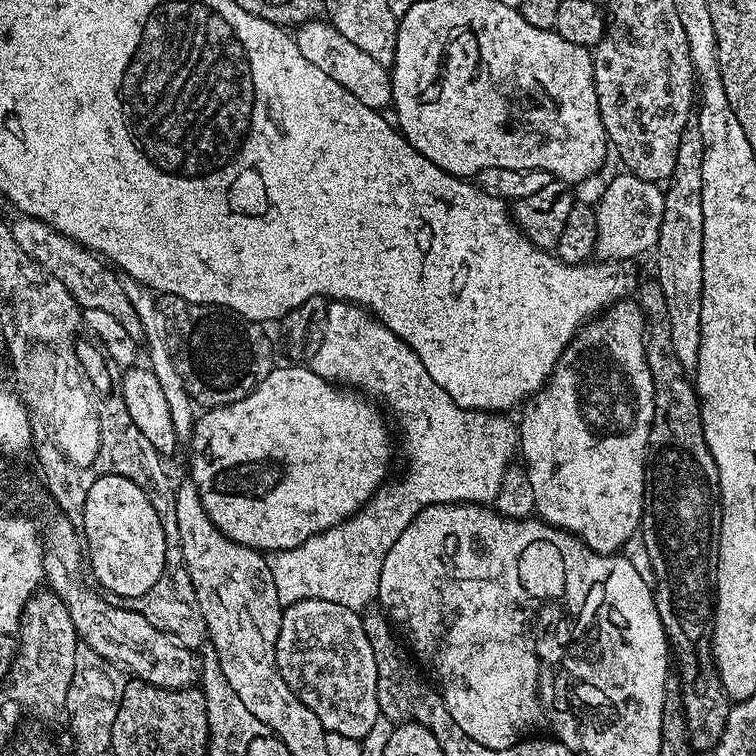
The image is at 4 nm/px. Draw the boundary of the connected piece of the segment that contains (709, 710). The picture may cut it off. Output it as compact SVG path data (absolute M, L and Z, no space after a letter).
M654 278L640 288L638 303L646 317L646 331L644 333L644 349L646 360L650 366L650 378L654 378L654 422L650 430L650 442L648 443L648 458L646 461L646 495L644 498L644 518L640 521L639 531L644 538L646 554L650 554L650 566L654 570L654 595L656 597L656 609L660 615L660 621L664 627L664 633L668 635L668 642L671 651L674 653L674 660L680 663L678 675L680 677L680 693L682 694L682 706L684 717L688 727L688 741L697 753L707 754L716 745L718 738L722 738L722 730L726 726L730 701L724 693L722 682L716 673L716 663L712 661L712 623L716 620L716 563L718 562L718 542L720 541L720 483L718 482L718 470L714 466L714 458L706 446L706 438L702 430L702 418L700 417L700 399L696 397L696 390L689 373L685 372L682 363L678 362L676 351L673 349L673 339L670 338L670 318L666 314L666 294L662 294L662 286Z

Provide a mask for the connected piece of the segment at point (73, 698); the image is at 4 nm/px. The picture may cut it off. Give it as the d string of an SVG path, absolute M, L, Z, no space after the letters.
M83 642L77 645L74 673L70 678L64 712L66 716L70 716L70 724L78 738L78 744L86 753L107 751L111 747L113 724L125 696L127 681L127 673L117 664L104 659Z

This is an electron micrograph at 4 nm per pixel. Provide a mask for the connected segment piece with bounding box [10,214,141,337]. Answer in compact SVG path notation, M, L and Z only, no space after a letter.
M13 215L10 225L18 246L22 246L25 254L32 256L50 274L54 274L54 278L58 278L58 282L62 282L62 286L66 286L66 290L76 299L81 309L106 310L106 314L114 314L114 318L118 318L118 322L122 322L122 326L126 326L126 330L131 336L139 337L141 335L138 314L134 310L130 298L124 293L121 277L101 257L94 252L89 252L87 248L83 248L76 241L33 216Z

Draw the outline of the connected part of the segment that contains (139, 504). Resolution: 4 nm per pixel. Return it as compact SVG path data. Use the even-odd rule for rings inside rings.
M122 474L97 475L86 497L81 533L89 571L91 568L105 593L126 598L122 600L140 599L152 590L164 573L164 531L138 480Z

